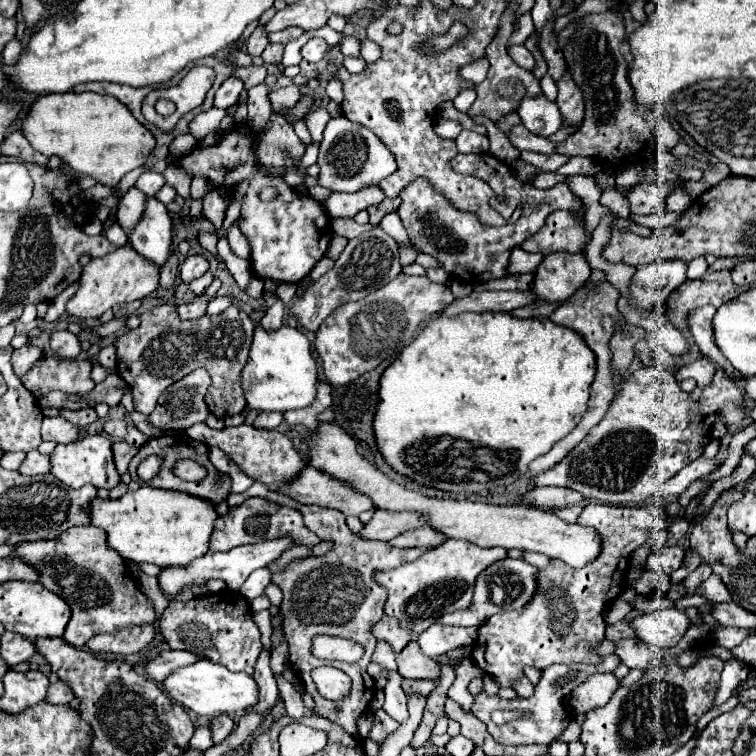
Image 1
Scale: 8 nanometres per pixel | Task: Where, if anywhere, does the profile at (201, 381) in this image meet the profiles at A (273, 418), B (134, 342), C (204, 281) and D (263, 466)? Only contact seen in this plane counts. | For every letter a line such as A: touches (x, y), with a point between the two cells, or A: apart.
A: apart
B: touches (183, 377)
C: apart
D: touches (193, 425)

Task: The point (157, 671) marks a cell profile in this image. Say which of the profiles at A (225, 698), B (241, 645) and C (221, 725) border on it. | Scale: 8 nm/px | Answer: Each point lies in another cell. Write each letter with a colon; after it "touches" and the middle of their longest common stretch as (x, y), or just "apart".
A: touches (180, 667)
B: touches (189, 650)
C: apart

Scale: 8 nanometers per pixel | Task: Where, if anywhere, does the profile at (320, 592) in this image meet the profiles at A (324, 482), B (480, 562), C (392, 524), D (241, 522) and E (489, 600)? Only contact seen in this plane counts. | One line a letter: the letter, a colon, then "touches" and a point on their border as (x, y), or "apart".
A: touches (312, 504)
B: touches (392, 569)
C: touches (370, 539)
D: touches (282, 504)
E: apart

